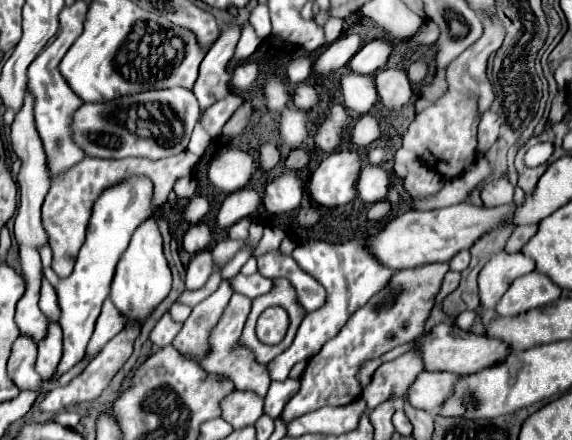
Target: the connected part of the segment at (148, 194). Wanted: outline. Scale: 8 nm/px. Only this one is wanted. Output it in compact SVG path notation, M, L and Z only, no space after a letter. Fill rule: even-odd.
M146 178L126 180L114 188L108 188L94 204L92 220L86 232L86 242L80 248L74 272L66 280L60 280L56 274L46 274L48 282L56 288L58 304L62 308L60 326L64 330L64 356L58 368L58 376L76 366L84 358L102 302L110 294L116 264L126 252L134 230L144 222L144 218L152 214L150 200L152 200L152 184Z

